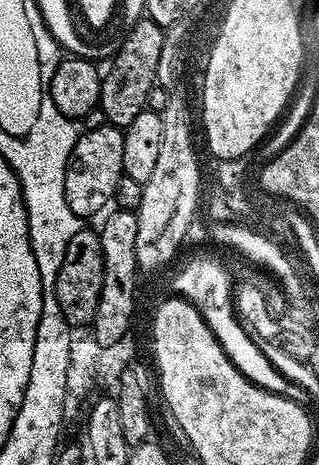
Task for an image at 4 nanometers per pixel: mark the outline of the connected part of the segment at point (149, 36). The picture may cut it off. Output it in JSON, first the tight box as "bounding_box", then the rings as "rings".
{"bounding_box":[98,19,166,127],"rings":[[[141,19],[129,26],[128,34],[117,46],[110,70],[105,70],[102,78],[102,94],[98,100],[107,122],[111,125],[125,127],[147,108],[146,100],[154,90],[157,82],[157,64],[160,63],[161,49],[166,34],[163,26],[149,19]]]}

